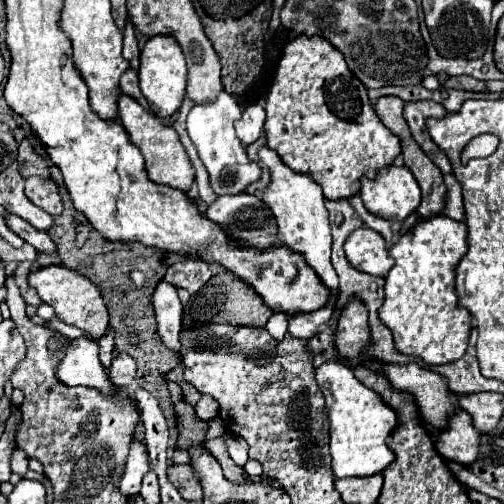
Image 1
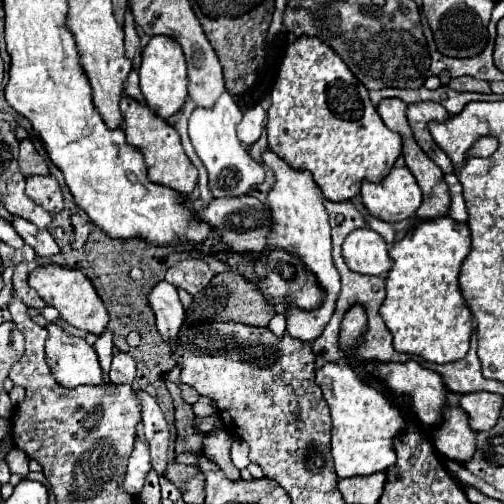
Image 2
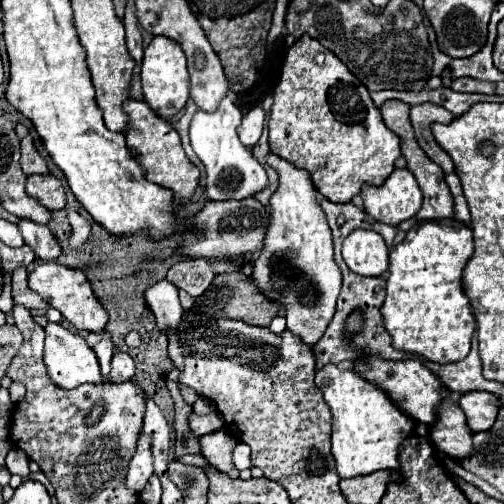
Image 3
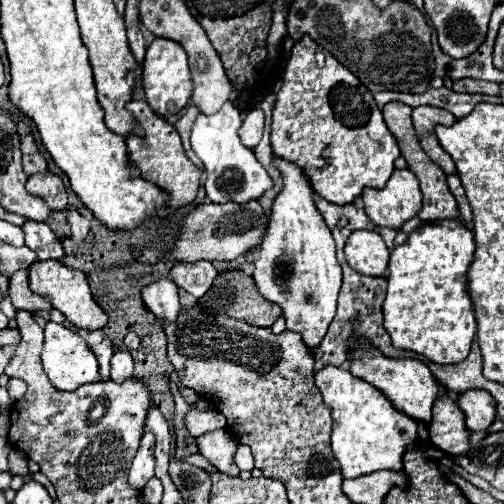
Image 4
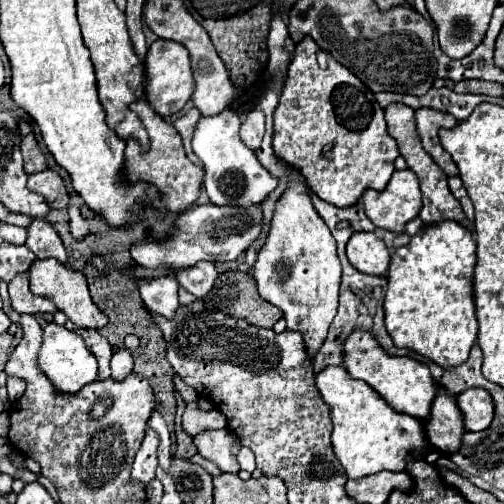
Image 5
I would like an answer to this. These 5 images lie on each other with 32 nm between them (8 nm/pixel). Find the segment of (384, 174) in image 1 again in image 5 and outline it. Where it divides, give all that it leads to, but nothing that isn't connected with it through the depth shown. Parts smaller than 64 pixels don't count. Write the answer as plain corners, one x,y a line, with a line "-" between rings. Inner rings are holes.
408,168
406,170
394,170
388,186
382,192
378,192
378,190
366,190
362,194
362,202
364,202
366,216
374,222
374,226
400,234
400,232
404,232
406,222
410,222
412,218
416,218
418,212
420,212
420,208
422,208
422,192
418,188
418,178

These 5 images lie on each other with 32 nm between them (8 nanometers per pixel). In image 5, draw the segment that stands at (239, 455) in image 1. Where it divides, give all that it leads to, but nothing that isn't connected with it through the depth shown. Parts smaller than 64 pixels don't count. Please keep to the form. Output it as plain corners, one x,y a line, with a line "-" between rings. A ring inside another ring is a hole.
244,446
240,448
240,452
238,452
238,464
240,464
242,470
248,470
248,472
252,472
256,468
254,454
252,454
250,448
244,448

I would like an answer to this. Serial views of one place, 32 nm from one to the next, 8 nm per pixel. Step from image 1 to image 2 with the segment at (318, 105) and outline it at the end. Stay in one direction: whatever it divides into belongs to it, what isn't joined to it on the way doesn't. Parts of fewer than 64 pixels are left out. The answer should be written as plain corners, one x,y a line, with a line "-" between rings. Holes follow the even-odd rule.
300,36
288,44
270,100
266,122
268,148
288,166
308,170
326,200
352,200
360,192
362,180
380,180
380,176
384,176
400,156
400,136
384,126
376,106
368,98
366,86
348,70
344,60
332,48
328,48
328,44
320,42
320,38

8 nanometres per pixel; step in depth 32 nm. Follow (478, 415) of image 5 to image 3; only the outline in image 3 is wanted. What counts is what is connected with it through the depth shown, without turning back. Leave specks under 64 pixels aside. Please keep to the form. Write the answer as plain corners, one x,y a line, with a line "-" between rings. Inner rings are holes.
466,392
460,398
460,408
468,418
472,432
490,430
500,410
500,398
488,392

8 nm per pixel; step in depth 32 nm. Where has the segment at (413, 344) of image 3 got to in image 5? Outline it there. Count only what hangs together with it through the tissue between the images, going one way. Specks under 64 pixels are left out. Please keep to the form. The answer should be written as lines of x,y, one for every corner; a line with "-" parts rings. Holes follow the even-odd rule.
454,220
426,224
406,246
396,248
388,268
384,316
398,348
410,348
442,368
458,366
468,358
478,334
472,302
474,264
476,242
470,230

